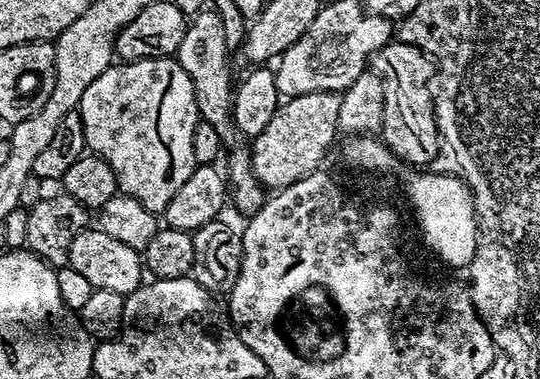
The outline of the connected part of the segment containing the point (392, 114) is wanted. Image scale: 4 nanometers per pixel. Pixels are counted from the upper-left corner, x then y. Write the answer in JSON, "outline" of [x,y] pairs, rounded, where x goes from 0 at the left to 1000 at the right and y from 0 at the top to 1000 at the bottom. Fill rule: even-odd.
{"outline":[[[724,106],[685,148],[683,172],[707,203],[711,222],[711,317],[704,346],[706,372],[730,406],[739,430],[761,427],[767,443],[789,443],[815,406],[811,319],[804,303],[806,251],[800,219],[807,174],[796,145],[778,127],[743,106]]]}

